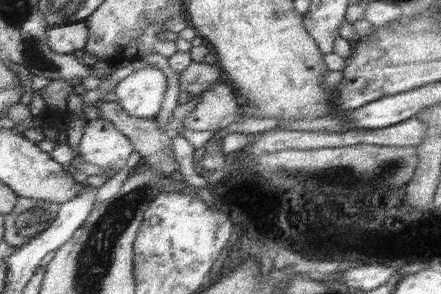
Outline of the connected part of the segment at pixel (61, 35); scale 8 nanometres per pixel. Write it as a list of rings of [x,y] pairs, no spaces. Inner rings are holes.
[[[85,22],[70,25],[52,24],[47,27],[46,33],[48,45],[52,51],[72,54],[77,49],[84,49],[89,29]]]

